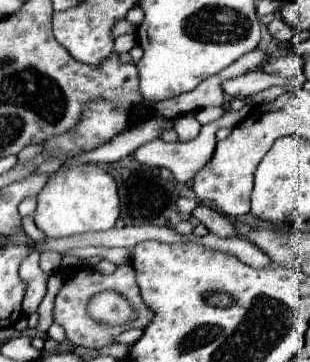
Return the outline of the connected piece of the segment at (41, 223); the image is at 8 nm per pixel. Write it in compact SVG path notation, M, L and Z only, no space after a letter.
M76 164L60 168L38 194L38 208L34 212L36 226L48 238L68 238L72 234L110 230L120 214L120 200L114 178L96 164Z

